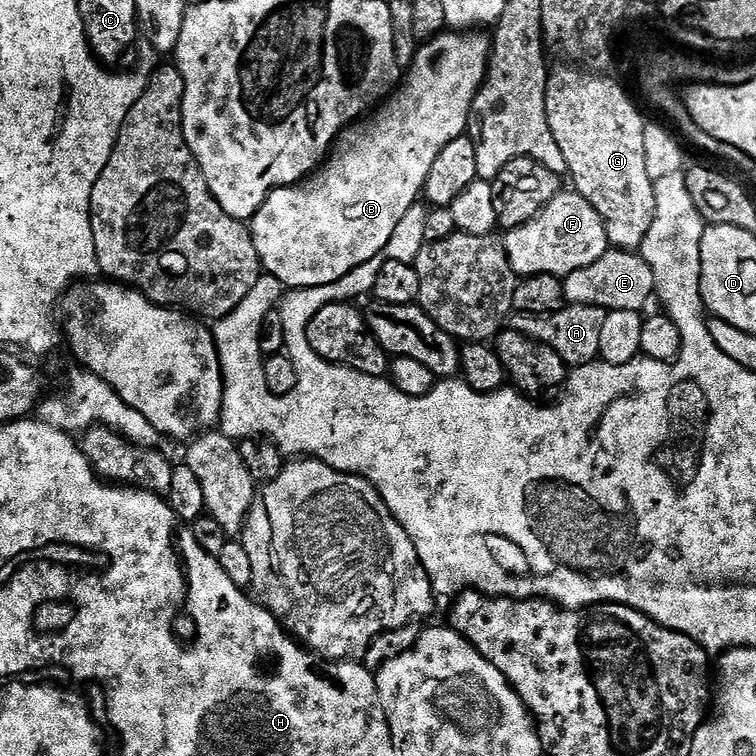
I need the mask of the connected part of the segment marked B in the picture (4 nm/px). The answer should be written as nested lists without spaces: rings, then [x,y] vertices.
[[[445,30],[432,40],[423,41],[417,47],[412,65],[406,70],[406,75],[399,87],[367,119],[363,122],[353,123],[336,137],[336,143],[331,149],[330,155],[311,176],[301,180],[299,184],[291,184],[288,188],[275,188],[269,194],[266,202],[262,202],[262,206],[250,221],[254,246],[258,250],[258,258],[263,271],[267,275],[278,278],[281,285],[288,290],[317,288],[326,286],[330,282],[338,282],[338,278],[350,274],[350,270],[362,266],[362,262],[370,262],[376,258],[378,250],[382,250],[382,246],[386,246],[386,242],[390,242],[390,234],[394,234],[398,222],[402,222],[402,214],[406,214],[406,210],[410,210],[410,206],[421,199],[424,183],[430,174],[430,166],[434,166],[434,158],[438,158],[438,154],[442,154],[442,146],[446,146],[446,142],[454,142],[454,138],[465,135],[468,121],[472,115],[472,103],[482,86],[485,74],[488,73],[490,40],[487,35],[484,37],[484,34],[480,30]]]

